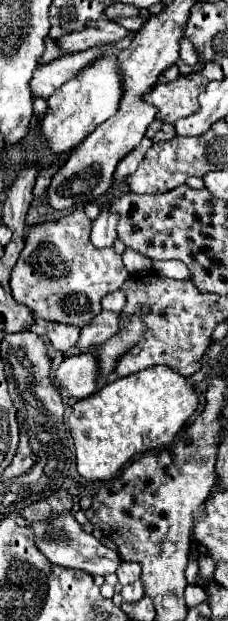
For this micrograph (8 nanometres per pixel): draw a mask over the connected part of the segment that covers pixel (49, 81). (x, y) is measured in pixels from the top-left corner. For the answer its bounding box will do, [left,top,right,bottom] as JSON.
[30,48,94,100]

